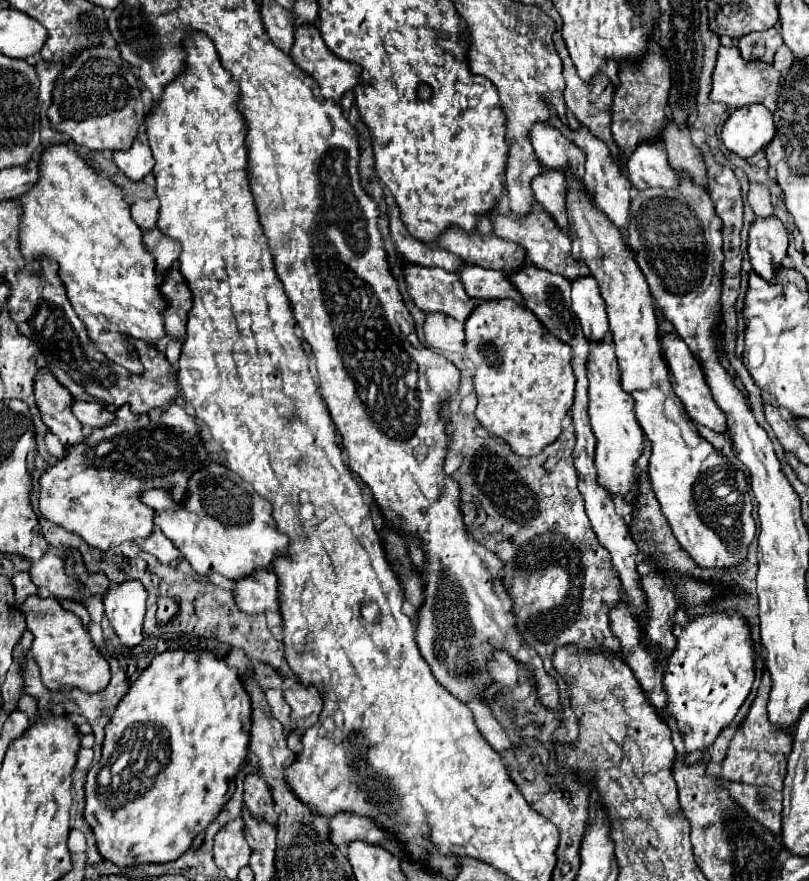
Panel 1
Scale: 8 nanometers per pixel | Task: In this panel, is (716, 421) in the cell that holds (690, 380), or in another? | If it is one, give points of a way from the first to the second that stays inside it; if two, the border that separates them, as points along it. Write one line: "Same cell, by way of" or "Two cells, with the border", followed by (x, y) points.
Same cell, by way of (700, 402)

